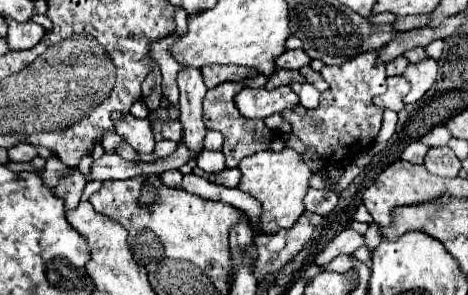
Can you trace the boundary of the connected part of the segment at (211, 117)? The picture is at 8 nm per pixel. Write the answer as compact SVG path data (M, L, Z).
M222 83L214 89L208 89L204 97L204 123L206 123L206 129L220 131L224 136L222 152L226 155L226 167L238 167L238 163L244 157L250 157L258 151L270 149L278 152L285 147L282 138L276 138L279 136L274 130L269 129L263 120L247 119L239 113L234 105L234 95L240 89L242 89L240 83Z

